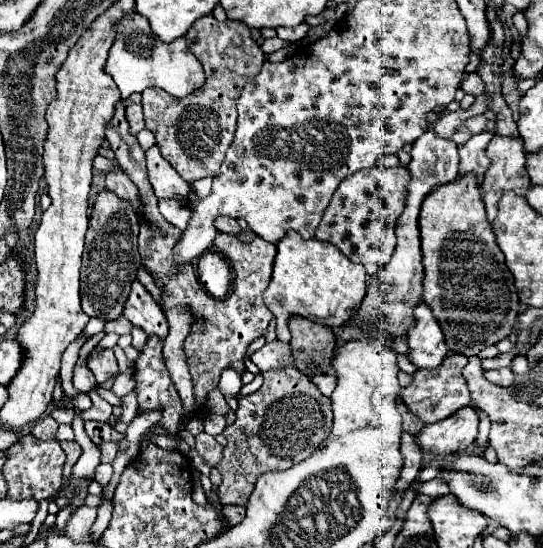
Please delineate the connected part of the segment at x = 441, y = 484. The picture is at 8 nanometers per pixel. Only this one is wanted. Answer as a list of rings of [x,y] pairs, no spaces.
[[[435,478],[428,482],[420,484],[418,488],[419,495],[427,495],[431,497],[438,497],[440,495],[447,495],[450,493],[449,486],[441,479]]]

